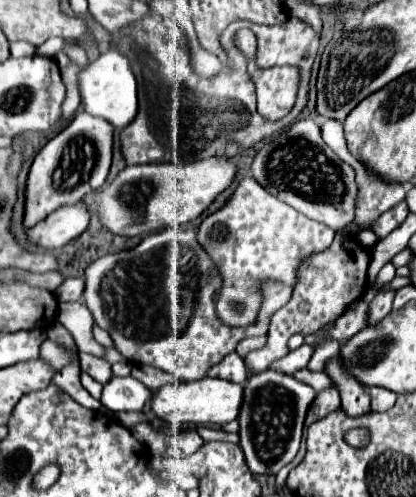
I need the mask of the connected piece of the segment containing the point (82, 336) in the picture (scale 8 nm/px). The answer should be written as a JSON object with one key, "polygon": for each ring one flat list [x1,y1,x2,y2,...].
{"polygon":[[82,301,60,303,58,321,74,335,78,351,86,351,86,353,94,353,94,355,102,357,104,347,98,345,90,333,90,327,94,327,92,313,88,311,88,307]]}

